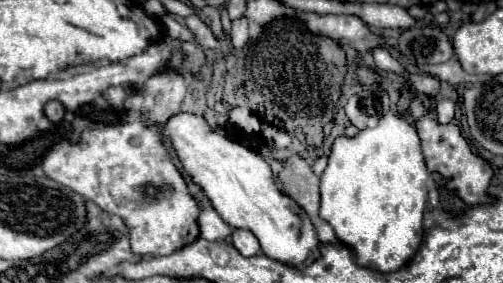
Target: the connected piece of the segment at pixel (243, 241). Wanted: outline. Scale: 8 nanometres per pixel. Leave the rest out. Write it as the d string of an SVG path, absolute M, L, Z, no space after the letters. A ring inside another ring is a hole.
M235 228L233 234L231 234L231 242L233 242L233 246L235 246L243 256L255 256L255 254L259 254L259 250L261 250L255 234L251 234L249 230L239 230L239 228Z

